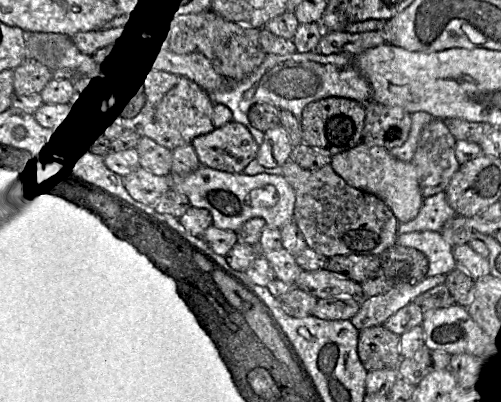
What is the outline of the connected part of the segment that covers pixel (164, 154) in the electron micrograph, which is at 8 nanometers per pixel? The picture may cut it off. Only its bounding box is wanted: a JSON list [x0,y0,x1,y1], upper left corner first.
[137,137,173,176]

